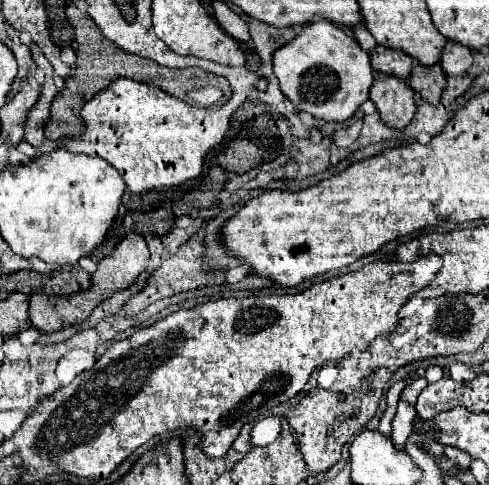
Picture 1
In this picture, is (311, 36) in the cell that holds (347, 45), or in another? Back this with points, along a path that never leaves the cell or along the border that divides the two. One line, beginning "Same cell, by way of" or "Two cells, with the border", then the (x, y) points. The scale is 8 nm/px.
Same cell, by way of (329, 40)

